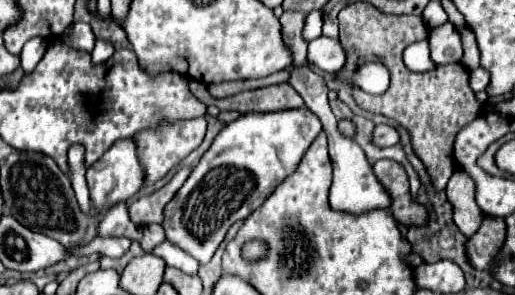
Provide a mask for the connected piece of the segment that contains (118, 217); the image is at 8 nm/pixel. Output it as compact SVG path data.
M118 203L108 209L98 223L98 237L132 237L140 241L142 229L130 221L126 203Z

